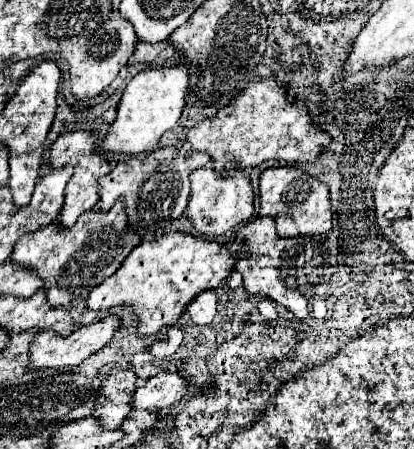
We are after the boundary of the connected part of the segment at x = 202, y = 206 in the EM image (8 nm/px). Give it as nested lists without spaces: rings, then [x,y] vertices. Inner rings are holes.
[[[210,167],[196,169],[190,175],[190,203],[186,209],[186,219],[194,227],[196,233],[206,237],[218,237],[226,231],[248,223],[248,219],[254,213],[254,193],[250,187],[250,179],[244,175],[244,171],[230,171],[230,175],[222,177]]]

